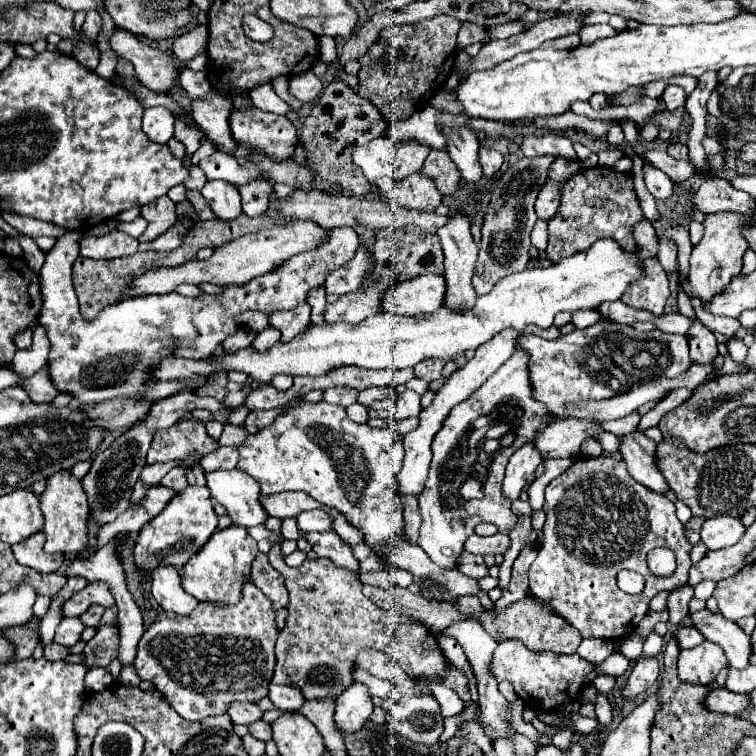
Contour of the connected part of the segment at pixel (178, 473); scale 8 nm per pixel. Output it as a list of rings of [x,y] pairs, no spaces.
[[[177,467],[177,469],[171,469],[163,479],[161,479],[161,485],[169,487],[169,489],[175,489],[175,491],[181,491],[187,487],[187,477],[185,477],[185,469]]]

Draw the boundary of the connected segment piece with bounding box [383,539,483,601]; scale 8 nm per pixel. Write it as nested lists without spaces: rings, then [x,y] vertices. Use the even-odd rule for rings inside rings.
[[[391,541],[383,547],[383,553],[391,559],[395,567],[407,569],[415,575],[415,581],[421,585],[421,593],[427,599],[449,601],[459,595],[475,595],[483,589],[471,577],[465,577],[459,571],[447,571],[431,563],[425,551],[419,545],[409,545],[407,541]]]

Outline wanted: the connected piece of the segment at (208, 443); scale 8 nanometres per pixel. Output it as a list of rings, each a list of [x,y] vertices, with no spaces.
[[[183,419],[169,429],[161,429],[153,435],[147,465],[175,461],[181,467],[189,467],[191,457],[203,459],[219,449],[217,439],[209,437],[205,425],[195,419]]]

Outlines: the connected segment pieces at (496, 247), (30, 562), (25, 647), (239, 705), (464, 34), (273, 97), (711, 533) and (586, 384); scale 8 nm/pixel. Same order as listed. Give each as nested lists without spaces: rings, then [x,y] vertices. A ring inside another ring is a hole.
[[[523,157],[497,179],[489,207],[485,211],[483,237],[479,243],[479,259],[475,263],[475,273],[473,273],[473,287],[479,297],[483,297],[483,293],[489,293],[495,281],[499,281],[501,277],[527,269],[527,263],[531,259],[529,235],[537,221],[533,205],[539,195],[539,189],[545,185],[547,169],[551,163],[553,157],[535,157],[535,159]]]
[[[39,531],[39,533],[27,537],[25,541],[13,545],[15,559],[21,565],[31,567],[39,573],[57,571],[63,565],[63,553],[45,553],[43,545],[45,545],[45,537],[43,537],[43,531]]]
[[[9,627],[3,631],[5,637],[17,647],[17,659],[25,659],[33,653],[35,645],[37,645],[37,633],[29,633],[25,627]]]
[[[235,701],[235,703],[231,703],[231,709],[227,709],[227,715],[231,717],[233,723],[249,725],[249,723],[261,719],[261,709],[259,709],[255,703]]]
[[[463,22],[461,31],[459,31],[459,35],[457,35],[457,45],[459,45],[461,49],[465,49],[467,45],[477,43],[477,41],[487,41],[485,27],[477,25],[476,23]]]
[[[263,83],[263,85],[257,85],[255,89],[251,89],[249,99],[251,99],[251,103],[255,107],[259,107],[263,111],[277,113],[277,115],[287,115],[289,109],[291,109],[283,99],[277,97],[277,93],[273,91],[271,83]]]
[[[713,517],[703,523],[701,541],[707,545],[707,549],[723,549],[735,545],[743,533],[745,525],[739,517]]]
[[[607,319],[581,331],[575,329],[573,333],[561,335],[555,341],[547,341],[537,335],[521,335],[517,345],[525,347],[531,355],[531,383],[535,389],[535,399],[545,403],[547,409],[557,415],[557,419],[567,419],[565,409],[569,403],[611,399],[631,389],[633,381],[639,383],[641,379],[655,379],[661,375],[677,377],[691,365],[689,341],[685,335],[669,335],[659,329],[639,333],[627,325],[611,323]],[[599,343],[603,343],[603,353],[597,357]]]

